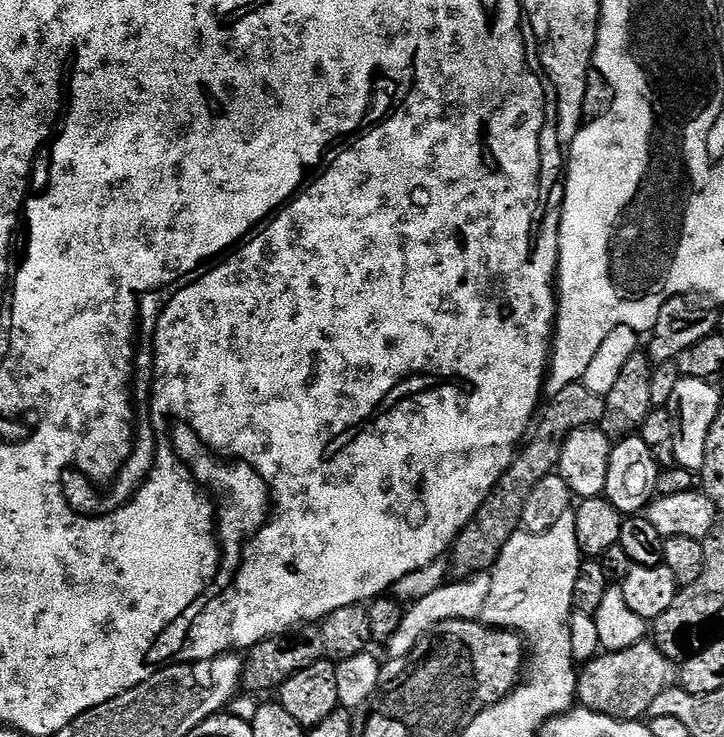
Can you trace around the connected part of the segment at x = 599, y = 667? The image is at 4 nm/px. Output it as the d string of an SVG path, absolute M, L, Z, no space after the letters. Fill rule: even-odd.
M641 642L621 652L604 652L587 661L576 677L576 698L579 707L588 708L615 720L639 721L648 716L650 704L666 689L673 687L678 668L667 660L656 645Z

